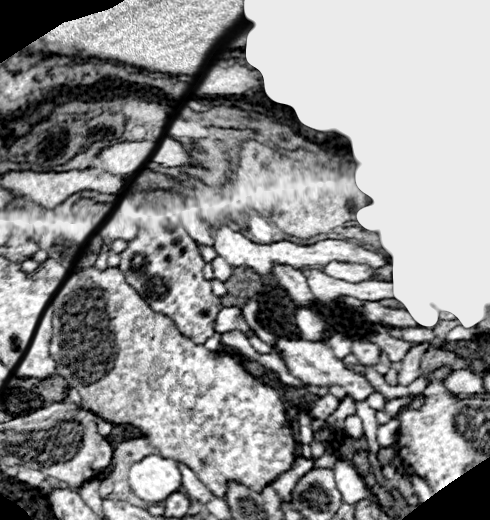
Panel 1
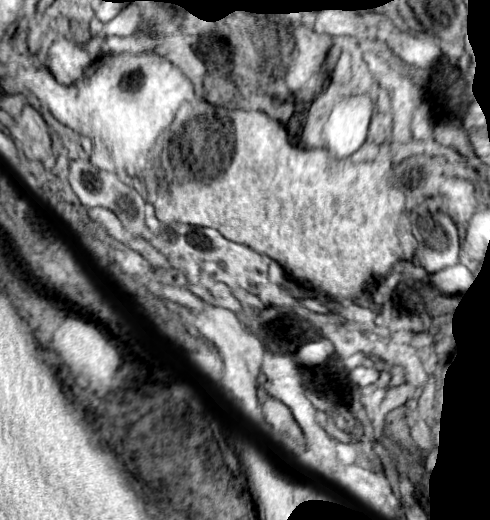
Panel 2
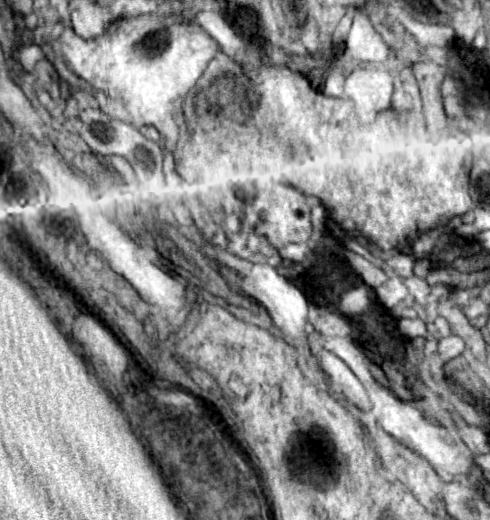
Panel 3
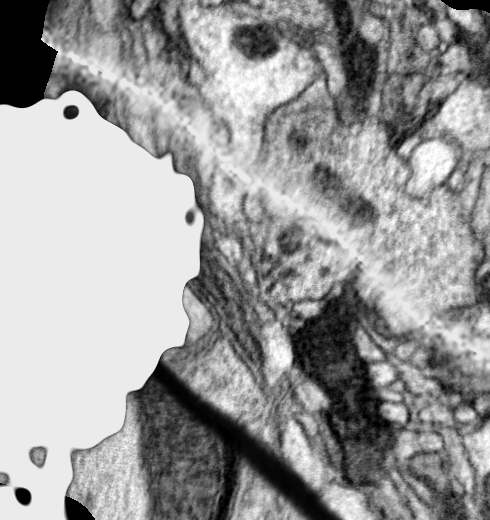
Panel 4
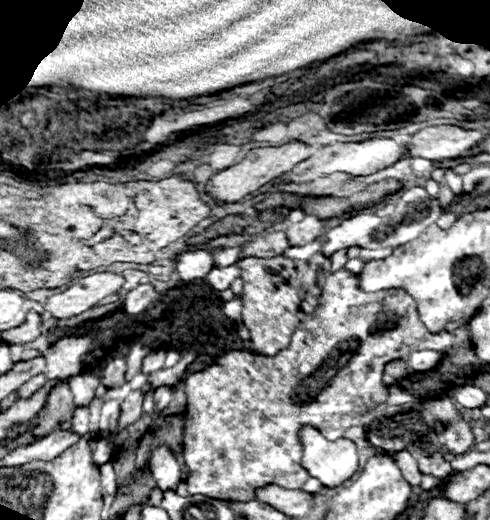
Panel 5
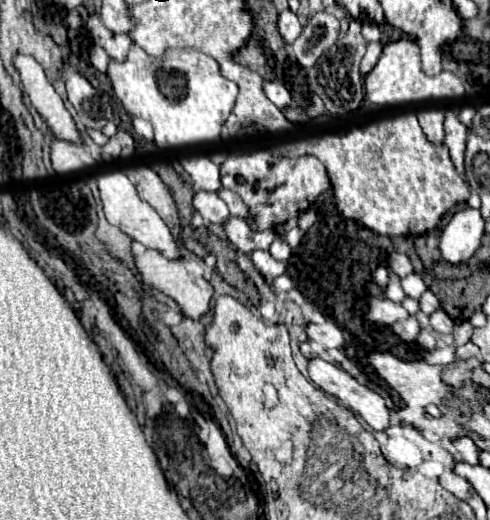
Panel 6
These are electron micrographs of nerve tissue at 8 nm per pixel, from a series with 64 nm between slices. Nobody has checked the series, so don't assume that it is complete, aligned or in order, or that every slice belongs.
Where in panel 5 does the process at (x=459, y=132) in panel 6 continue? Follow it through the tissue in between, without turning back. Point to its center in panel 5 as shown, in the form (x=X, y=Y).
(x=257, y=513)

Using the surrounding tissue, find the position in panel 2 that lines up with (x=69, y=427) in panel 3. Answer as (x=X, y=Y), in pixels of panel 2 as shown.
(x=34, y=449)

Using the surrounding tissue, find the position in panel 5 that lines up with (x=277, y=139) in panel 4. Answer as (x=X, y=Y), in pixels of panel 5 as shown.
(x=389, y=300)

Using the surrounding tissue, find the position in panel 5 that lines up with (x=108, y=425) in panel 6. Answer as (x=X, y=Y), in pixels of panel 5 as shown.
(x=156, y=79)

